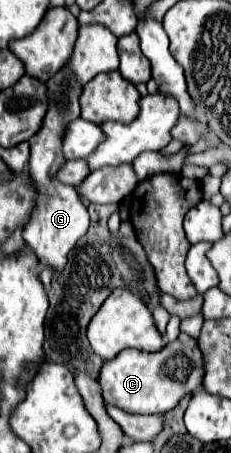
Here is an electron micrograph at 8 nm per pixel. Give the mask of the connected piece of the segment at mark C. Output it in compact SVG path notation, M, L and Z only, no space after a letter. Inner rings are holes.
M180 334L176 342L166 344L160 352L122 350L114 360L102 364L98 384L106 404L114 404L130 414L162 414L172 410L186 394L202 384L204 360L194 338Z

